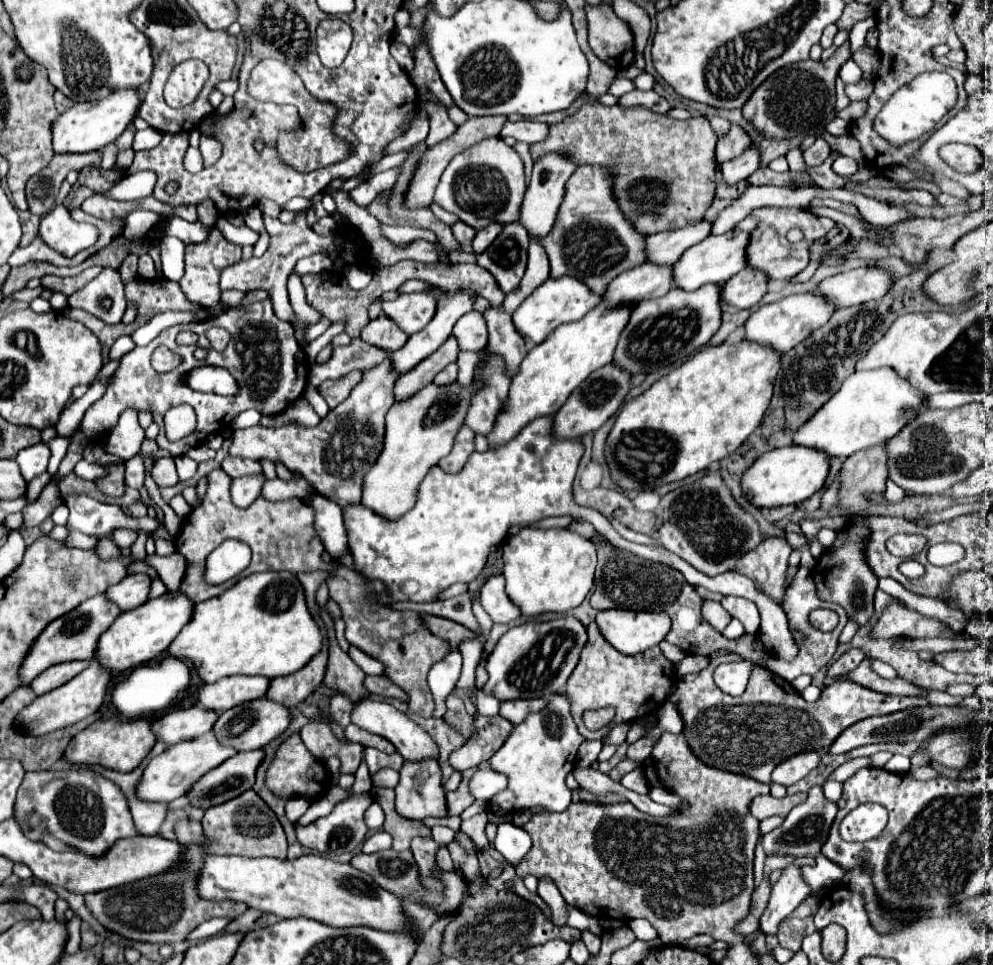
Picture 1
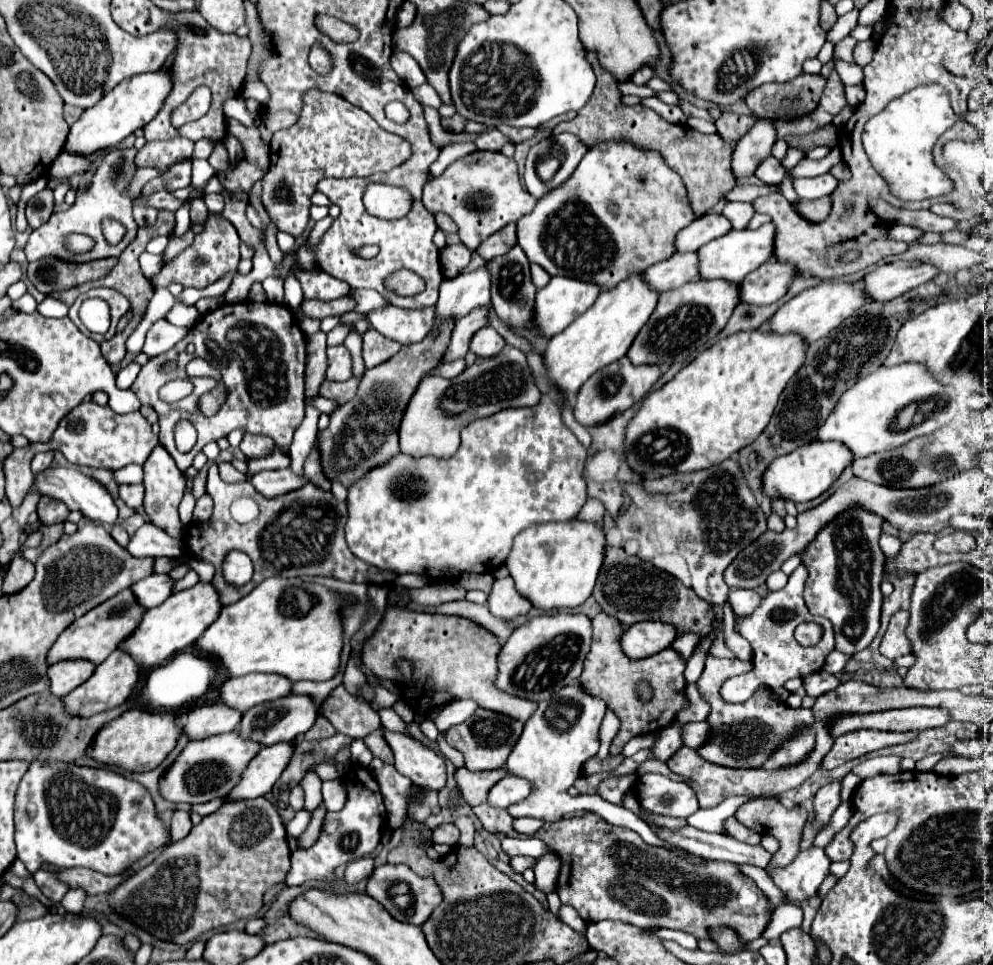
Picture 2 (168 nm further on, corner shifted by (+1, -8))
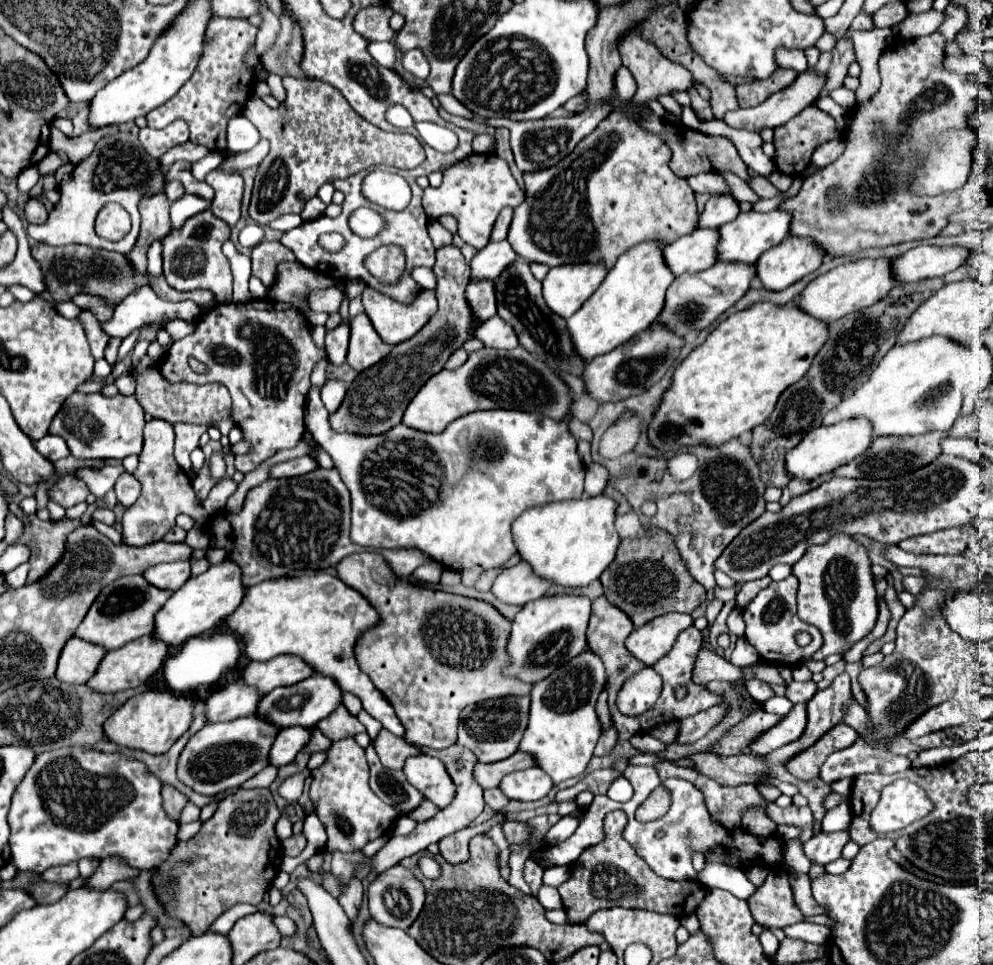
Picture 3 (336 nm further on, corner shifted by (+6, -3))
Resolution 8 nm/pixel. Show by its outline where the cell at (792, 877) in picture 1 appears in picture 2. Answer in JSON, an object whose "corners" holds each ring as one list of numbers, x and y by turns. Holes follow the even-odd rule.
{"corners":[[810,847,800,851,790,865,774,867,770,877,792,901,802,901,818,891,820,883,830,873,830,863,824,849]]}

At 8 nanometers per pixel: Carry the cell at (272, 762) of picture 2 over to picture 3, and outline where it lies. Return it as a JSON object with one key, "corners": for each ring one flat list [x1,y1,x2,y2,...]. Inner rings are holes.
{"corners":[[301,726,279,730,273,748,269,750,269,766,281,768,285,764,291,764,295,754,307,744,309,732,311,732,309,728,301,728]]}

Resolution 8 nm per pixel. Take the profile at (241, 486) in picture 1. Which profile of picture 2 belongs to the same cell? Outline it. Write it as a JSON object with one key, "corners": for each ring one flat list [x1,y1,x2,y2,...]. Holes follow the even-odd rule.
{"corners":[[280,469,280,471,260,471,250,479,254,489,262,493,264,497,276,497,294,489,300,489,308,483,306,475,298,475,292,469]]}

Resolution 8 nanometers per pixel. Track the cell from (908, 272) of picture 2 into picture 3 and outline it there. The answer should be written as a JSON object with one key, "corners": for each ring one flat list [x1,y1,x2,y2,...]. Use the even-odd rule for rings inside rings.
{"corners":[[921,244,891,262,891,272,897,282,917,282,925,278,945,276,967,260,967,250,957,246]]}

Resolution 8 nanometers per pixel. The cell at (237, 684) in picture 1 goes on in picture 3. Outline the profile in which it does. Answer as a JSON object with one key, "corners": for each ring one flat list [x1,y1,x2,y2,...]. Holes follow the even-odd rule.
{"corners":[[277,656,277,660,249,662,243,670,243,682,257,688,261,694,269,694,279,686,291,686,313,674,309,664,297,656]]}

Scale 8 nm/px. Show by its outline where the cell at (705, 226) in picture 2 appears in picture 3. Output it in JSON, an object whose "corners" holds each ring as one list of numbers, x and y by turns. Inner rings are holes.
{"corners":[[711,196,705,204,703,214,699,216,697,228,719,228,725,222,731,222,739,214,739,204,731,196]]}

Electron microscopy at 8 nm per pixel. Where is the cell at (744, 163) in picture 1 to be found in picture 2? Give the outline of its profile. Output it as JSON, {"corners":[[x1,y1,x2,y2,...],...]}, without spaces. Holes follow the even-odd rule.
{"corners":[[758,119,754,127,738,141,738,147,732,157,734,175,738,179,754,175,760,161,764,161,770,155,774,141,776,141,774,119]]}

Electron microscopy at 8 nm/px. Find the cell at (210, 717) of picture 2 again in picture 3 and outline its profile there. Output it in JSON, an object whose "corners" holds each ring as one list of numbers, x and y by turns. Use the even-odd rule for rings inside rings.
{"corners":[[235,682,207,698,205,718,207,722,227,722,237,720,241,716,251,716,261,696,263,694,259,694,255,688]]}

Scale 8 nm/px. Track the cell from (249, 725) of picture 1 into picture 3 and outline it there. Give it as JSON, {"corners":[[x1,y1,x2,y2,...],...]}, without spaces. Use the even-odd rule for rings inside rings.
{"corners":[[313,674,307,680,301,680,293,686,277,688,269,694,265,694,257,706,257,718,267,720,269,724,277,724,277,728,289,728,289,726,303,726,311,728,325,716,329,716,337,706,341,704,341,688,327,676],[275,712,277,712,277,722,275,722]]}

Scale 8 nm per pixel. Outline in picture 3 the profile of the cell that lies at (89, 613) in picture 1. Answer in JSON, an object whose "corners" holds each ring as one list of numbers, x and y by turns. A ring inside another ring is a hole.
{"corners":[[123,576,121,580,115,580,113,584,109,584,101,590,101,594,95,598,85,620,79,624,79,628,75,630,73,636,81,638,85,642,97,644,97,646,105,648,107,652,121,648,123,644,127,644,139,636,151,634,153,616,169,600,169,596,171,596,171,592,165,592,165,590,159,590,159,588,147,584,143,580,143,576]]}

